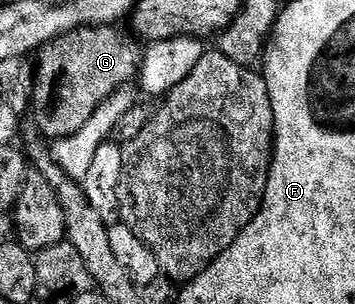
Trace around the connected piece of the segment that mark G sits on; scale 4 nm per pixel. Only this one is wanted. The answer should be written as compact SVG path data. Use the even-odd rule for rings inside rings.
M115 25L106 27L78 27L76 31L65 33L61 37L57 37L53 41L49 41L44 47L39 48L37 58L39 63L35 67L35 93L33 96L33 119L38 124L40 131L47 137L48 140L54 141L61 137L69 137L73 133L77 133L81 129L81 125L85 125L85 121L89 121L89 117L93 117L93 113L97 113L97 109L102 103L109 98L114 91L119 91L121 88L128 86L132 80L138 76L139 68L143 66L144 44L140 42L134 34L126 35L123 31L118 31L120 28Z

